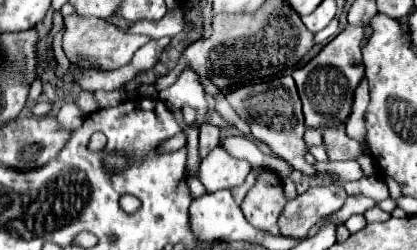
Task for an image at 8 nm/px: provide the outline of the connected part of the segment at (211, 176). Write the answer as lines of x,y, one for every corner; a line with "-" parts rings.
218,146
202,160
198,176
208,192
216,192
222,188
240,186
250,170
252,166
246,160
232,158
222,146

